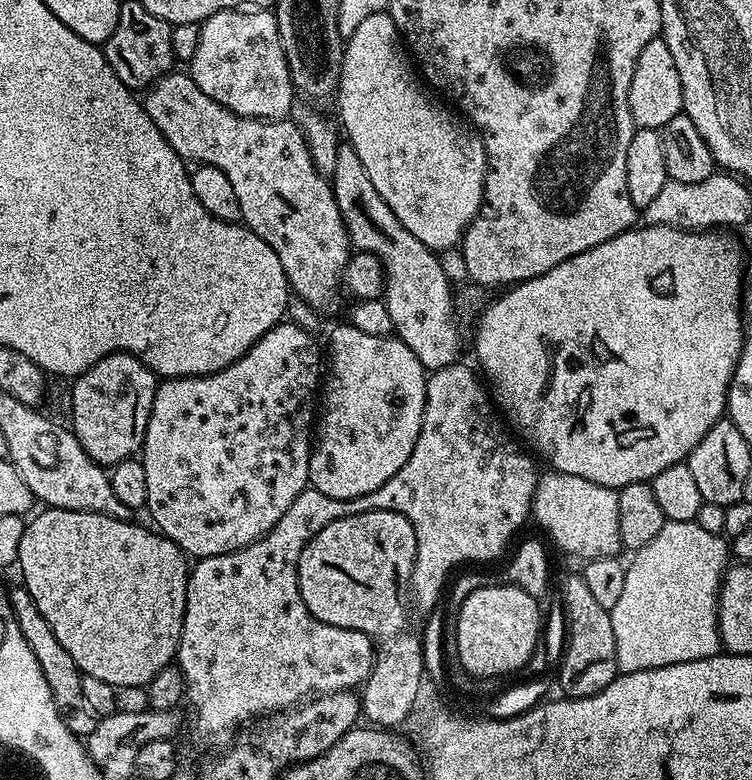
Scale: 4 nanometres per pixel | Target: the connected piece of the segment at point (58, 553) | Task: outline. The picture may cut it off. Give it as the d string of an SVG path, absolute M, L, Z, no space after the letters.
M45 507L44 512L37 511L24 526L22 542L18 546L18 569L24 575L22 586L34 598L34 606L42 610L42 618L50 622L50 630L54 630L54 638L62 642L66 654L74 658L74 662L80 667L85 676L102 678L102 682L110 682L113 688L125 688L126 686L146 686L168 664L173 663L176 649L180 647L180 635L184 625L184 607L186 606L186 590L188 589L189 561L180 547L169 540L167 536L151 527L143 528L132 520L119 520L93 512L75 512L74 510L62 510L61 508Z

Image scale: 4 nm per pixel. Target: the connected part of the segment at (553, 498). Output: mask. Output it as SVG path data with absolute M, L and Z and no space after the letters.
M551 470L545 471L537 479L536 493L532 499L531 515L548 531L547 539L557 544L564 552L572 556L581 556L587 562L603 556L616 556L621 551L620 535L618 534L618 498L616 492L606 490L594 482L586 482L586 478L574 478L574 474L562 474Z

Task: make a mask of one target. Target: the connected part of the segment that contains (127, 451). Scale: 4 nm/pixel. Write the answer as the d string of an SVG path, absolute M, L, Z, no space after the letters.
M111 352L71 381L70 427L84 453L101 466L133 459L144 447L144 435L154 406L158 377L130 352Z

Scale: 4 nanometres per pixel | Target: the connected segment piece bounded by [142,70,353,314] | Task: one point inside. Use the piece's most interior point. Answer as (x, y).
(282, 198)

